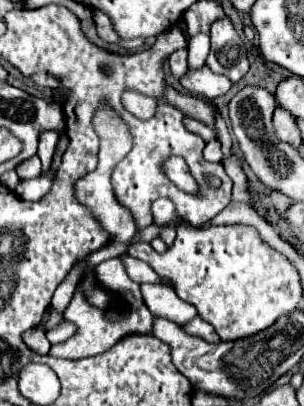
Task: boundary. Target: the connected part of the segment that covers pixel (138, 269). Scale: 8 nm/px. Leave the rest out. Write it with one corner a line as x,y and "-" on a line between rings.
122,254
122,256
120,256
120,260
122,260
122,264
124,264
124,268
126,268
128,276
134,282
138,284
158,283
164,284
164,286
170,286
168,282
160,280
160,276
158,276
156,272
152,272
152,268
148,268
142,260
138,260
138,258
130,256
130,254

